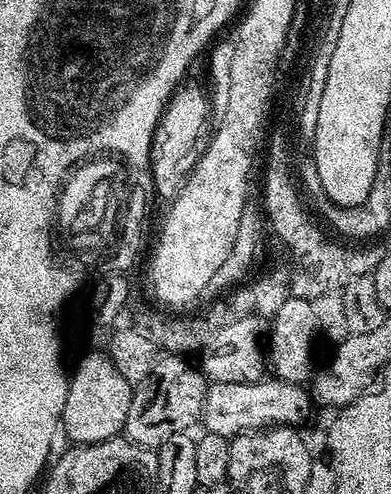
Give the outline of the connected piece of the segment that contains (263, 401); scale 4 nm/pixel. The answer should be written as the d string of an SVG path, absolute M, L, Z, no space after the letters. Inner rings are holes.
M273 377L263 378L261 383L210 383L206 388L206 400L200 420L209 434L230 439L252 431L271 427L297 428L310 415L312 395L305 386L297 383L281 383Z

